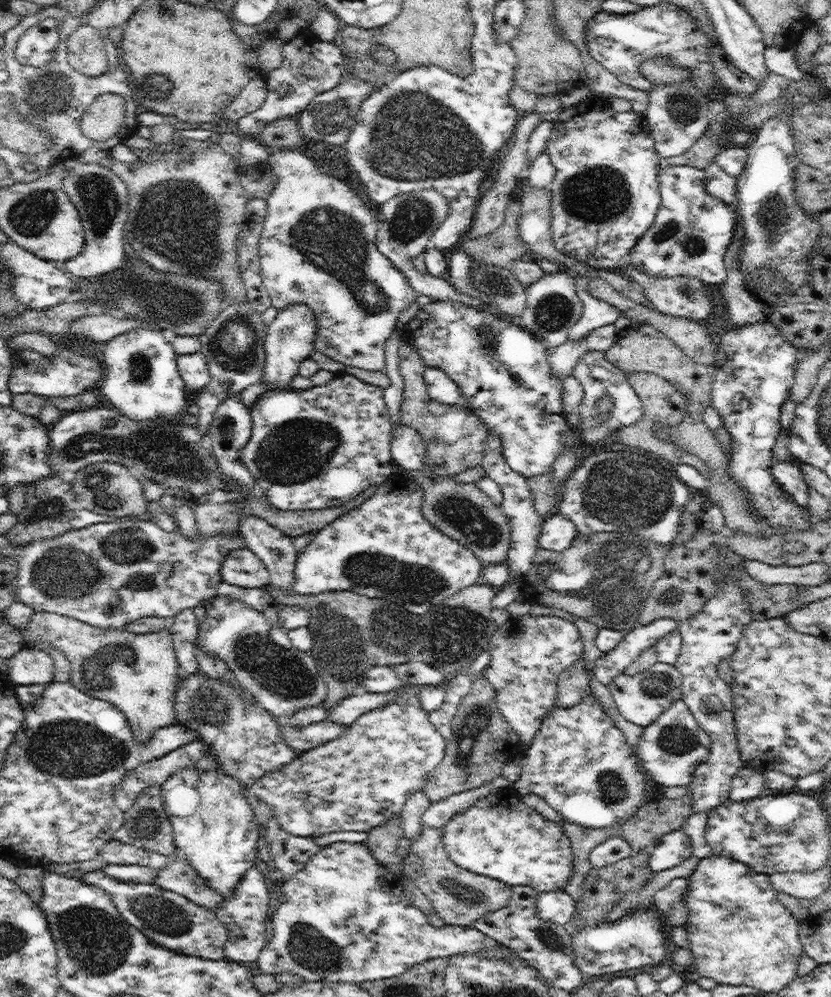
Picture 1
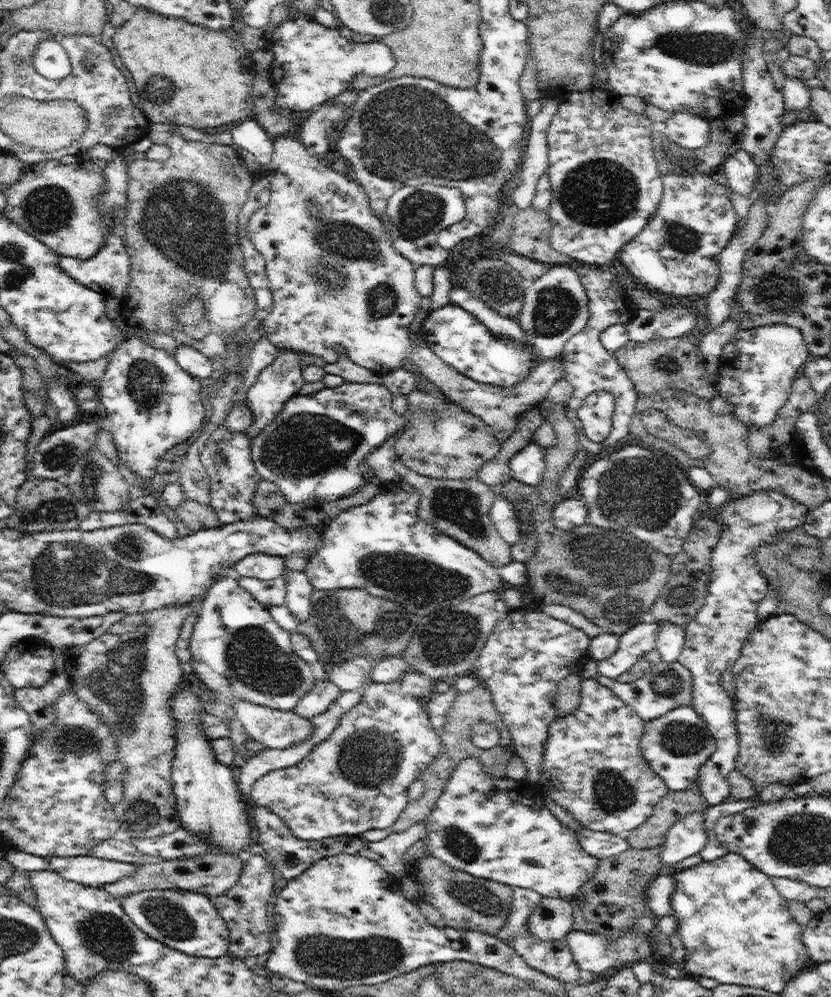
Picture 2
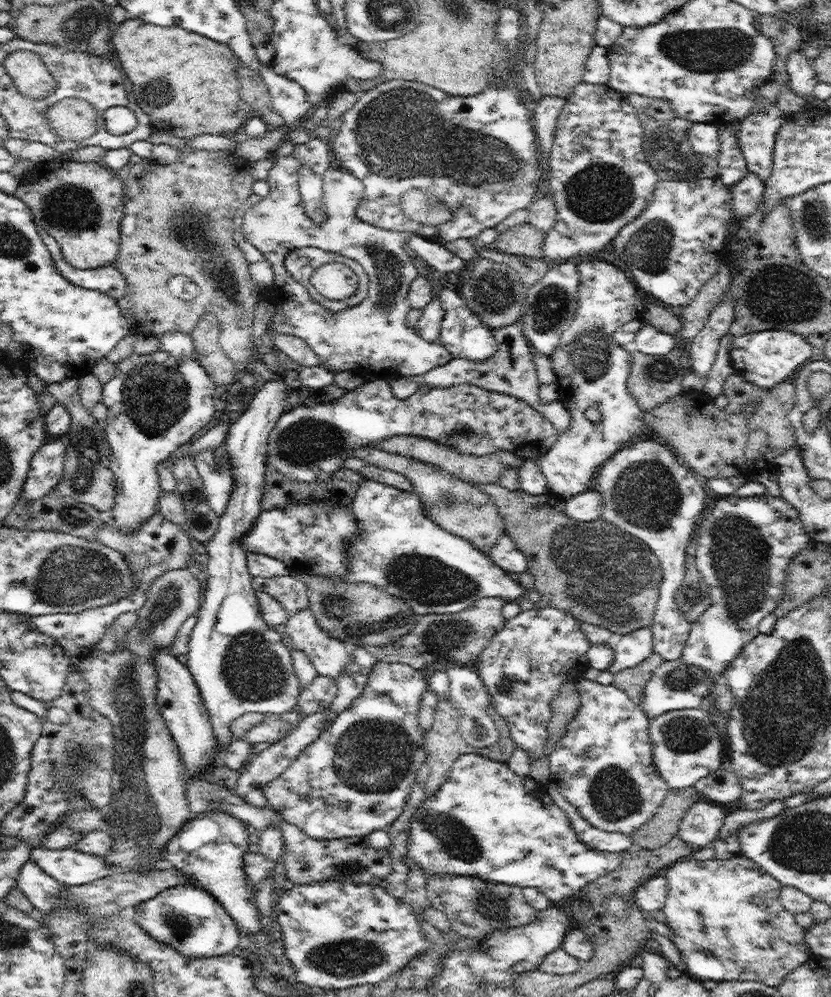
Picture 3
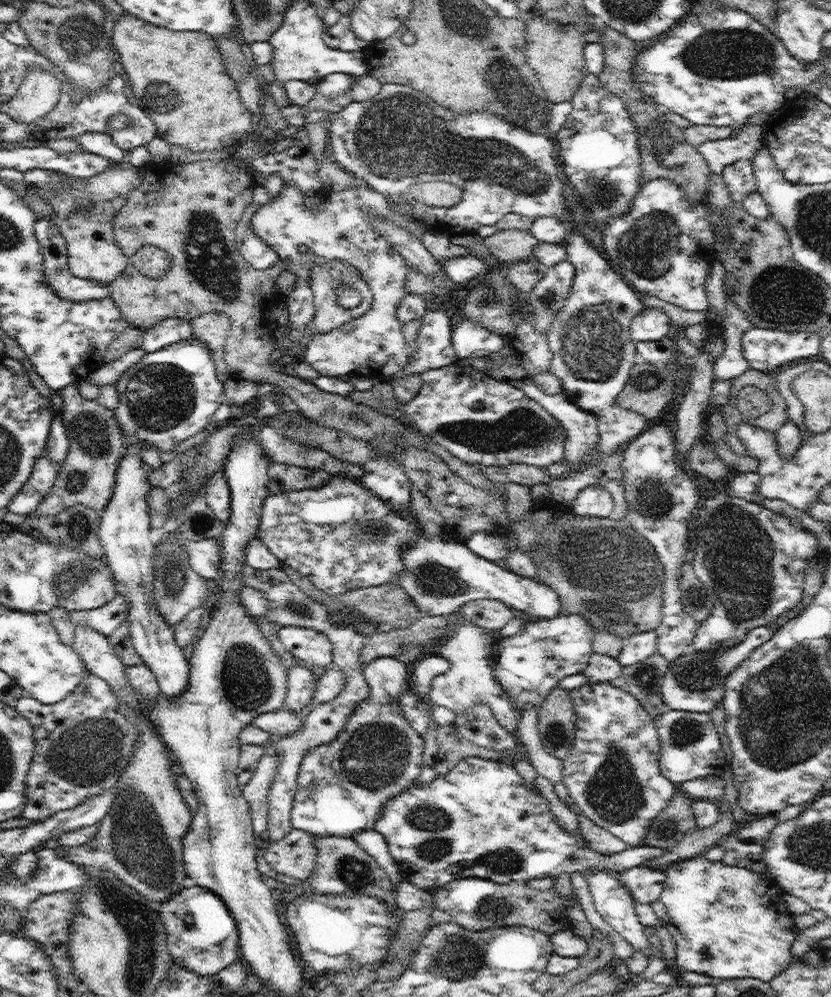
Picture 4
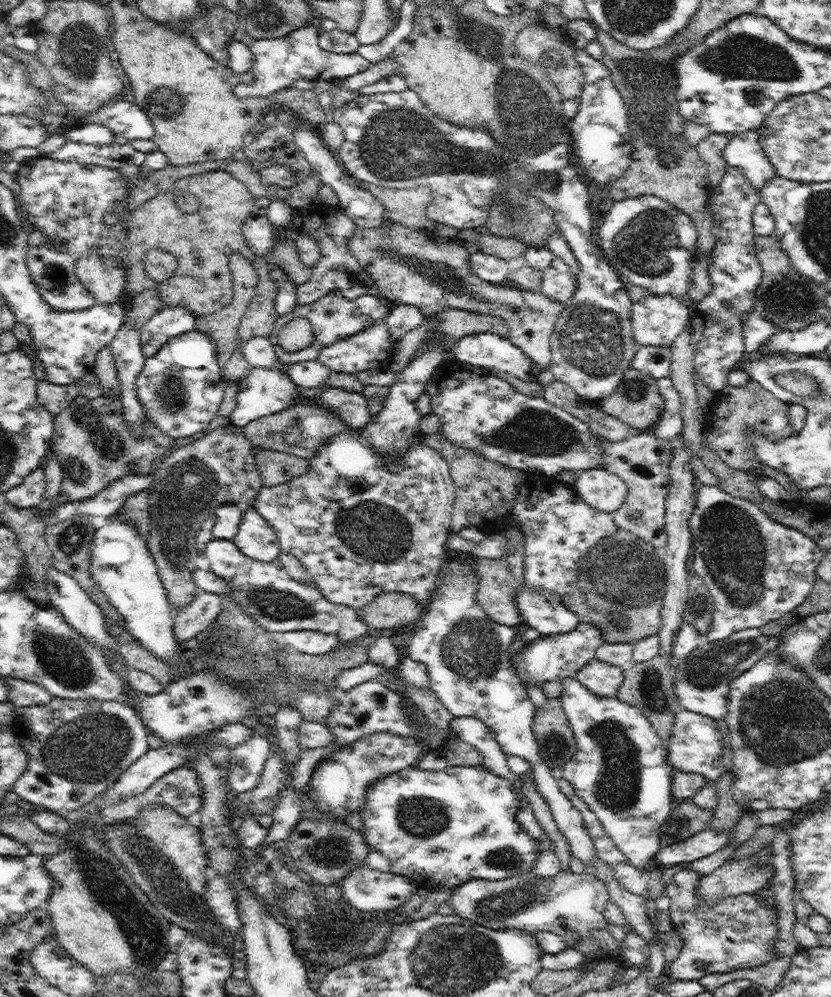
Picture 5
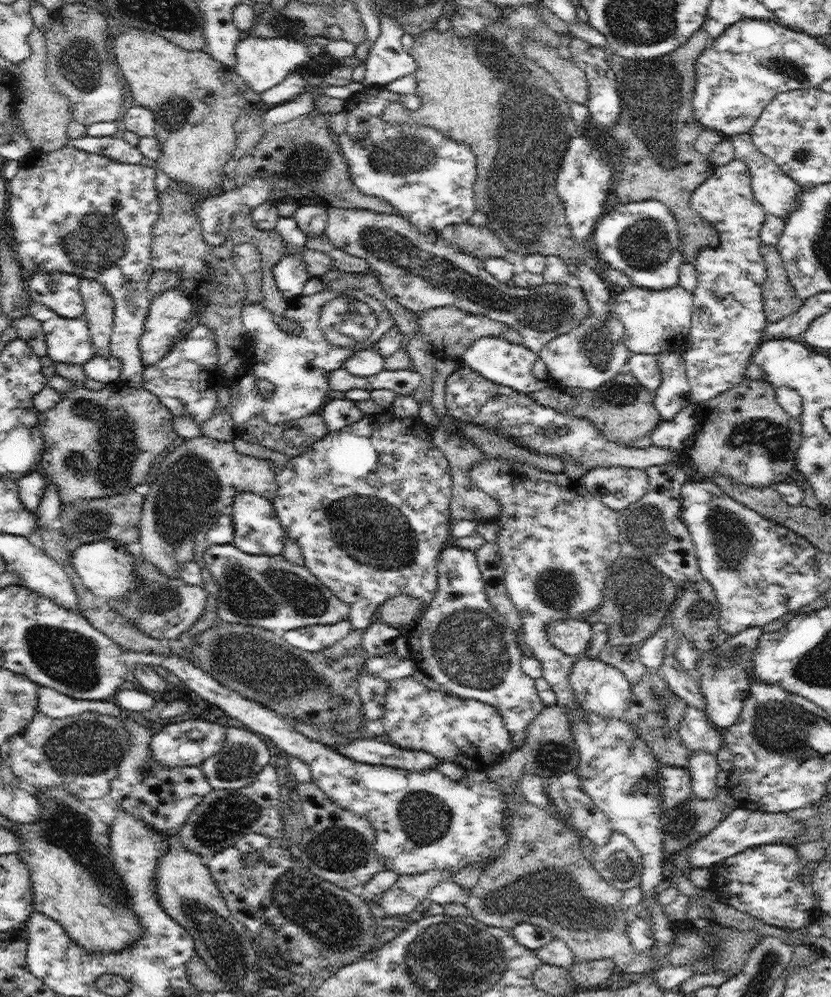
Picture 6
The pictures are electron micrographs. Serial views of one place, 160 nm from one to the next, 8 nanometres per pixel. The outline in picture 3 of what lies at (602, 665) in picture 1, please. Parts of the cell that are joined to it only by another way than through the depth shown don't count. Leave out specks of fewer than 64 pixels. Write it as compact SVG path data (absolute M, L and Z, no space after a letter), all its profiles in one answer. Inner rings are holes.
M646 626L624 634L613 650L614 661L608 666L608 671L618 674L626 669L632 669L654 653L653 630Z

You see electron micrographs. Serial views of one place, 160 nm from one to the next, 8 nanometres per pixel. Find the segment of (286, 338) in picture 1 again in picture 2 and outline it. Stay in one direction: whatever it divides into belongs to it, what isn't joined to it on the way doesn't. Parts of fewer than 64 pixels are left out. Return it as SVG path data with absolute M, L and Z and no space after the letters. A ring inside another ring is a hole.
M278 348L281 352L278 358L260 372L254 385L248 389L247 405L251 410L253 419L251 427L246 433L251 440L280 414L280 411L284 408L284 403L297 394L305 383L302 376L303 357L300 356L300 353L290 351L290 349Z

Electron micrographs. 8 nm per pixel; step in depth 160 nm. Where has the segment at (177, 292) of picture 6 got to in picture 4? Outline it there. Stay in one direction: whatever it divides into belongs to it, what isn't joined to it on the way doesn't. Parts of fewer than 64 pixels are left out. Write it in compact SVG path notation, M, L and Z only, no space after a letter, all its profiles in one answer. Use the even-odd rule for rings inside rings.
M176 317L165 318L156 324L156 326L145 330L141 348L146 353L156 352L175 342L187 342L192 336L191 334L191 321Z

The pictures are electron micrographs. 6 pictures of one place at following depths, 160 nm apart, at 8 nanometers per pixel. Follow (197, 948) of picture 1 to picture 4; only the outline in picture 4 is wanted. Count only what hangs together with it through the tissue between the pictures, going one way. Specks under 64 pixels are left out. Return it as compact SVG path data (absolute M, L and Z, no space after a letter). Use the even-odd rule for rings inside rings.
M203 886L183 888L161 903L160 922L167 932L167 949L180 966L200 976L210 976L232 964L240 956L236 920L221 898Z

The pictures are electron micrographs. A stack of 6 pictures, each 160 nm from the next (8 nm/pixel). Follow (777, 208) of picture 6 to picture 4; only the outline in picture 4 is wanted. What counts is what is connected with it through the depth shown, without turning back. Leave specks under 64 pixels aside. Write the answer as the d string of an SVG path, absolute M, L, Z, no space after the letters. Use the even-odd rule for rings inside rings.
M749 125L726 139L706 141L696 147L706 159L711 174L722 175L723 171L738 160L749 160L763 147L765 125Z

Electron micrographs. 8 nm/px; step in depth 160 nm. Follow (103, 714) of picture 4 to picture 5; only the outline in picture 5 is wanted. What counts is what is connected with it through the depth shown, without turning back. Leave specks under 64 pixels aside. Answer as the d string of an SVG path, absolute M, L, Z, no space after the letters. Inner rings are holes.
M55 697L44 707L15 708L10 725L27 756L24 774L13 791L19 800L55 813L76 810L95 800L149 749L146 726L134 707L113 700Z

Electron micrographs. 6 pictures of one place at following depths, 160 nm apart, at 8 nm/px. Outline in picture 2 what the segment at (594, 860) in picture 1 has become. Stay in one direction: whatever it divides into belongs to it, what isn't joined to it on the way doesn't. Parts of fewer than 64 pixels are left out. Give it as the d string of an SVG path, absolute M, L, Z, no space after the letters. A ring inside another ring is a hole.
M580 827L577 830L578 842L582 848L598 860L612 858L629 849L629 842L625 835L614 834L608 831L597 831L591 828Z

